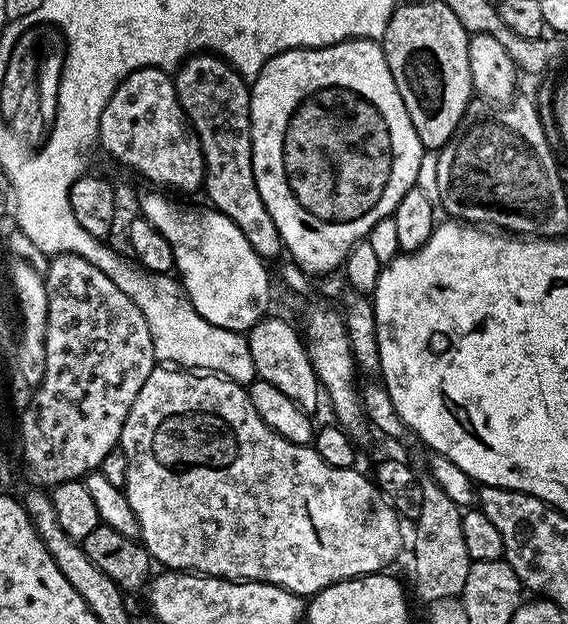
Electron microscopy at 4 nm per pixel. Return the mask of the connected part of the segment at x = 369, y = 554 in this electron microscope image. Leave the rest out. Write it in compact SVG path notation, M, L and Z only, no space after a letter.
M157 366L145 378L141 394L133 402L121 430L119 448L127 463L125 491L133 514L137 514L141 543L156 565L167 570L190 570L204 576L222 576L224 580L256 580L276 584L298 596L310 598L333 582L348 580L354 576L368 576L374 572L390 569L390 564L403 548L403 532L399 529L401 517L391 509L386 500L377 499L377 489L370 479L358 472L358 467L337 469L327 465L314 447L294 444L277 434L257 414L251 401L251 393L244 385L235 384L226 376L200 374L195 370L180 370L175 366Z

